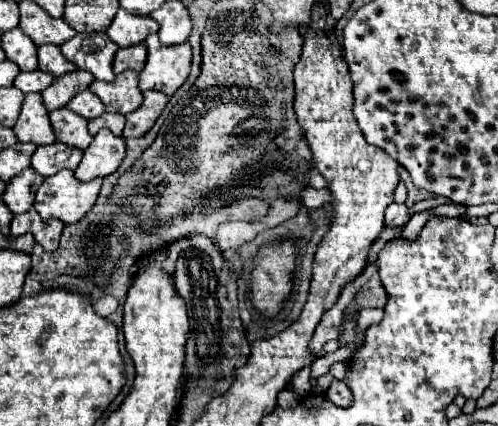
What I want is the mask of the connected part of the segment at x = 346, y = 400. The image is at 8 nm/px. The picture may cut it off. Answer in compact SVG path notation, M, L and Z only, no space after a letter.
M333 380L325 394L327 394L327 398L329 398L333 404L337 404L337 406L349 406L351 400L353 400L351 390L349 390L347 384L341 382L341 380Z

